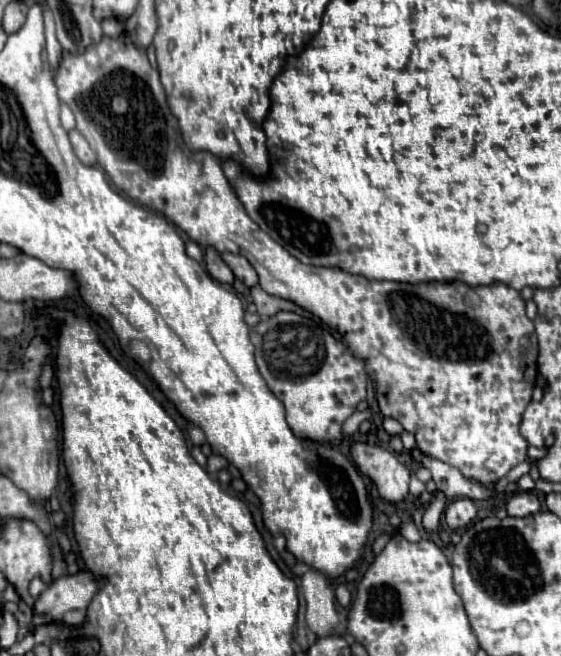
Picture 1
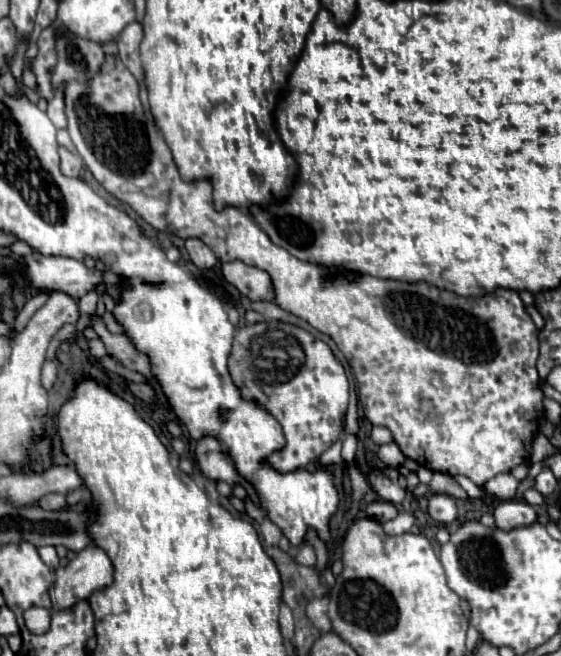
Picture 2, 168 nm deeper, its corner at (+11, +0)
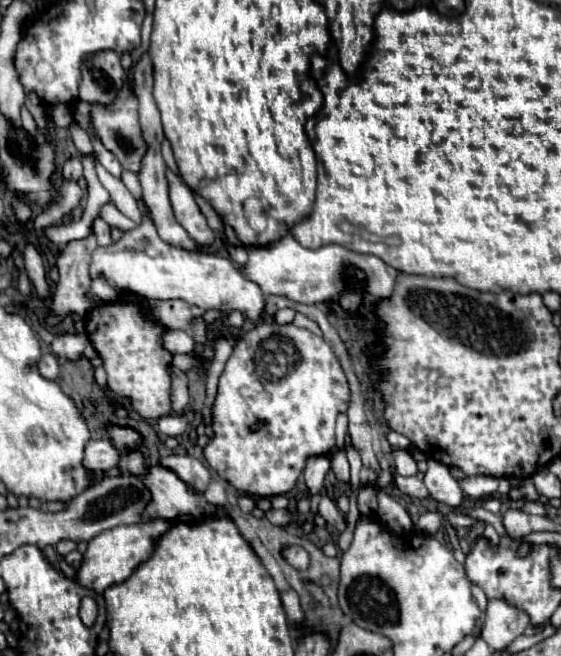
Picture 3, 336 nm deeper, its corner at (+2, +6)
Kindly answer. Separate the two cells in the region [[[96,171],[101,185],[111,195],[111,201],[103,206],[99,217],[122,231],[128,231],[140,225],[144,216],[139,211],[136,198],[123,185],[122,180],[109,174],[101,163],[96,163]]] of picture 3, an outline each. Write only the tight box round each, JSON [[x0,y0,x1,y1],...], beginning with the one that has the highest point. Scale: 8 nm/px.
[[96,163,143,225],[99,201,138,231]]

